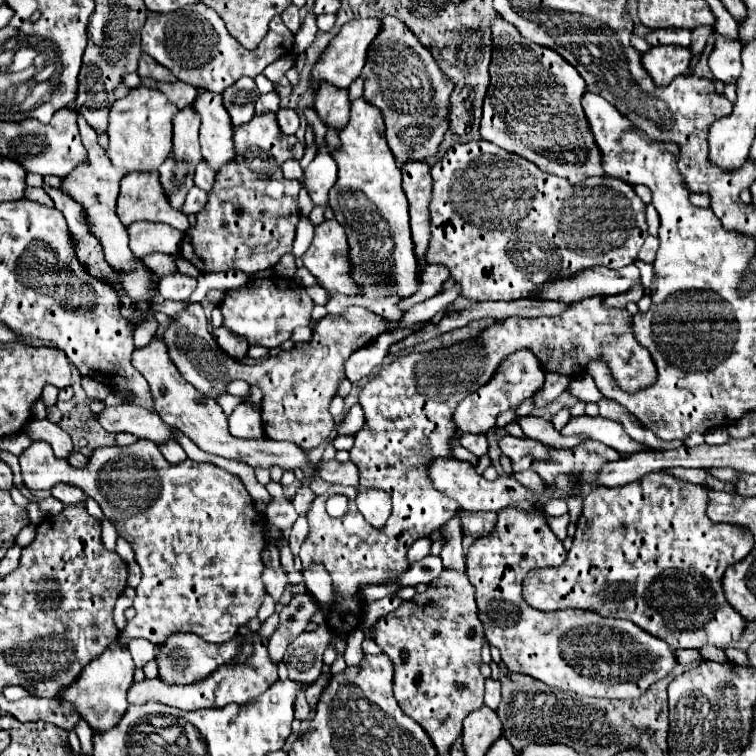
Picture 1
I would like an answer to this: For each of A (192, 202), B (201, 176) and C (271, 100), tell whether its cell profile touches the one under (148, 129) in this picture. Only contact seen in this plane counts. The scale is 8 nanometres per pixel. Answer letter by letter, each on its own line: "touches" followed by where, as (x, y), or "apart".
A: apart
B: apart
C: apart

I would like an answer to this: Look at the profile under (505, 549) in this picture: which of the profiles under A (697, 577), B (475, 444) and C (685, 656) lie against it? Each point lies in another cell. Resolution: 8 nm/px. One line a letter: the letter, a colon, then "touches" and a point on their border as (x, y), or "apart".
A: touches (585, 609)
B: apart
C: touches (675, 656)

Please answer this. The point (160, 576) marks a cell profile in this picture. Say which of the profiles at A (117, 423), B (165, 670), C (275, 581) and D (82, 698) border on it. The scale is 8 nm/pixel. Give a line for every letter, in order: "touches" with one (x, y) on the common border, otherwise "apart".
A: touches (149, 440)
B: touches (198, 636)
C: touches (263, 582)
D: touches (121, 645)

